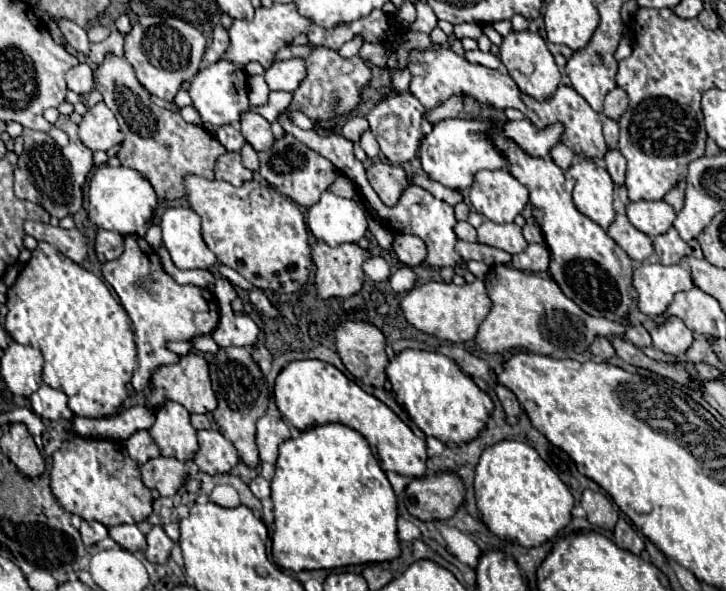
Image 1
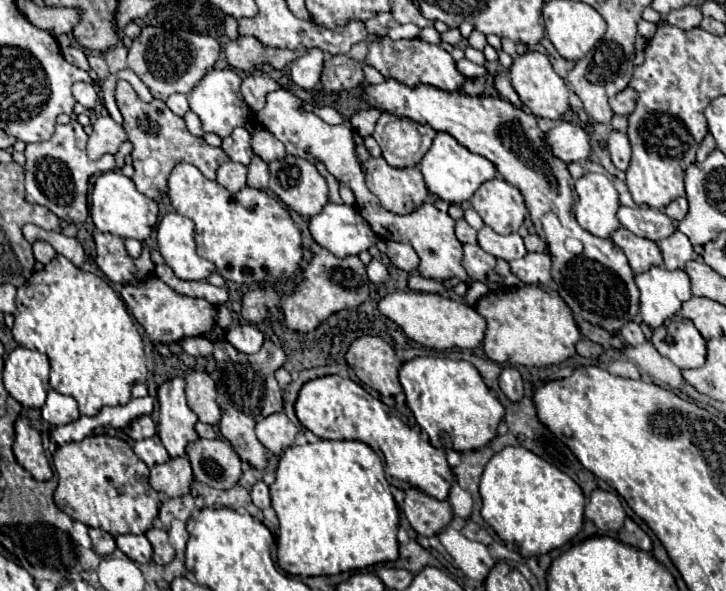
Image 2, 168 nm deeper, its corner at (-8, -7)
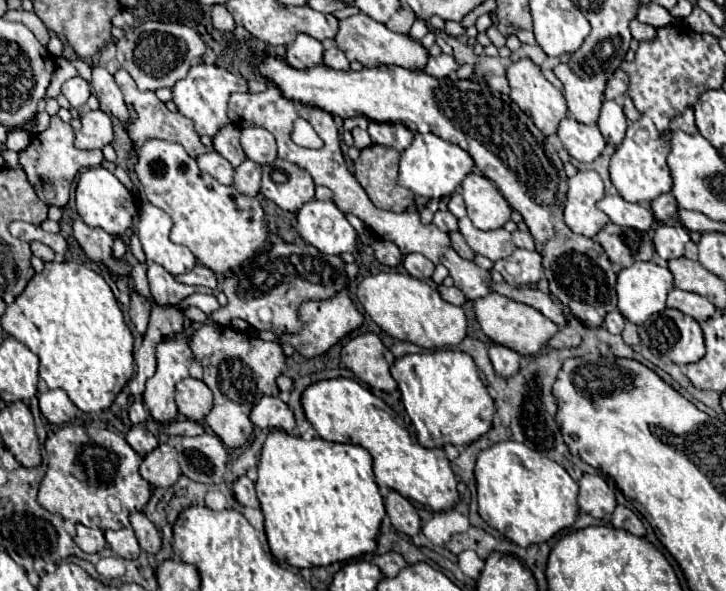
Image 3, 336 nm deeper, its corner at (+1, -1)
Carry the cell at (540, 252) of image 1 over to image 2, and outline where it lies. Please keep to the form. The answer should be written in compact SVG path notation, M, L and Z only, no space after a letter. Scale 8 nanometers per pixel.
M530 252L520 260L509 262L512 272L524 284L536 284L536 286L546 286L552 276L550 276L550 256L546 252Z

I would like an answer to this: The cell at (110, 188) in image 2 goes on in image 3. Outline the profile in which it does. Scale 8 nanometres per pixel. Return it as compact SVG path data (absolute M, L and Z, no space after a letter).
M103 166L87 168L81 172L79 184L75 190L75 200L77 200L77 212L81 220L87 226L103 228L111 236L123 234L133 224L133 218L137 216L137 210L139 210L139 200Z

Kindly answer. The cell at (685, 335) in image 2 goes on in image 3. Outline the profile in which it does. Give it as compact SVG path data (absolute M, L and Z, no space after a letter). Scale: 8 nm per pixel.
M665 308L659 314L653 314L645 324L639 326L639 336L641 342L655 354L661 358L671 360L673 364L691 364L697 362L705 356L705 344L703 344L703 330L697 324L697 320L693 320L691 316L675 310L675 308Z

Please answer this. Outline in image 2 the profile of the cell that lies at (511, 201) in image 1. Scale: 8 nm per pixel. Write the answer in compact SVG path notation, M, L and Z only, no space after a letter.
M504 178L484 182L472 196L470 204L480 214L484 224L494 228L498 234L518 232L528 214L524 196Z

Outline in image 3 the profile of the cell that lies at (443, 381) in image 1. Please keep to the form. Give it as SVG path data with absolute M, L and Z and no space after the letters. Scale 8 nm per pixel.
M435 350L423 354L407 354L397 358L391 374L399 384L401 402L411 418L417 440L425 448L445 444L471 444L485 436L491 428L495 406L487 386L479 378L479 370L467 352Z

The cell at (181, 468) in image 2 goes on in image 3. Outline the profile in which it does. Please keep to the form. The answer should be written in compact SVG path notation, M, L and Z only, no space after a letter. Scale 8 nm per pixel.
M159 444L153 452L149 452L141 462L141 476L151 486L173 486L181 476L177 464L177 450L169 444Z

